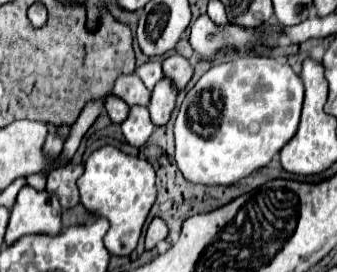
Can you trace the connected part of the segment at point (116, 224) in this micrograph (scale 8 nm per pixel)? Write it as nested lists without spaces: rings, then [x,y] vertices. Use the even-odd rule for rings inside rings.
[[[103,145],[95,149],[85,161],[85,173],[77,181],[81,203],[97,213],[99,217],[107,217],[111,227],[105,235],[105,247],[111,255],[129,255],[141,229],[145,225],[147,213],[155,201],[155,169],[147,159],[127,155],[115,145]]]

